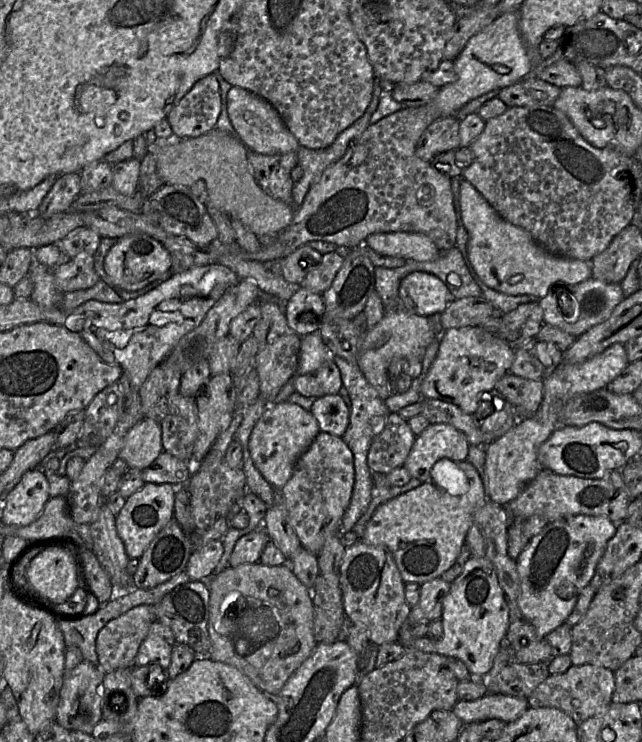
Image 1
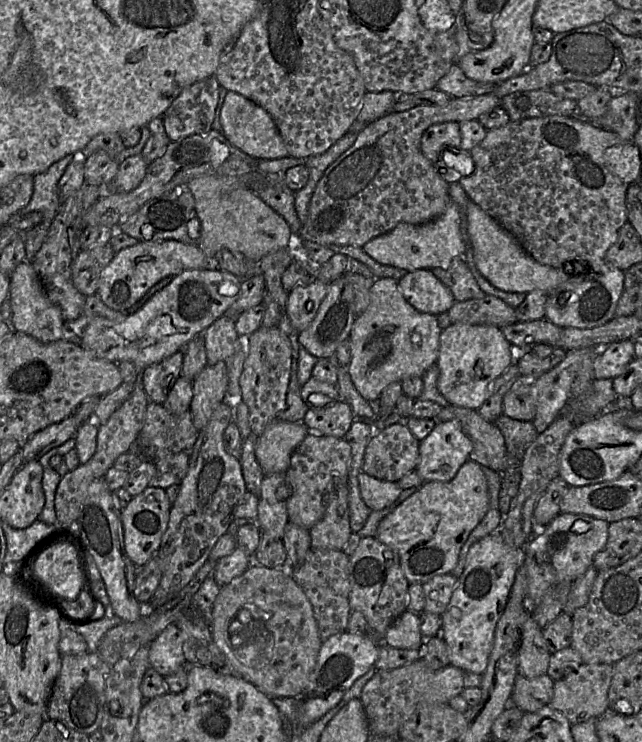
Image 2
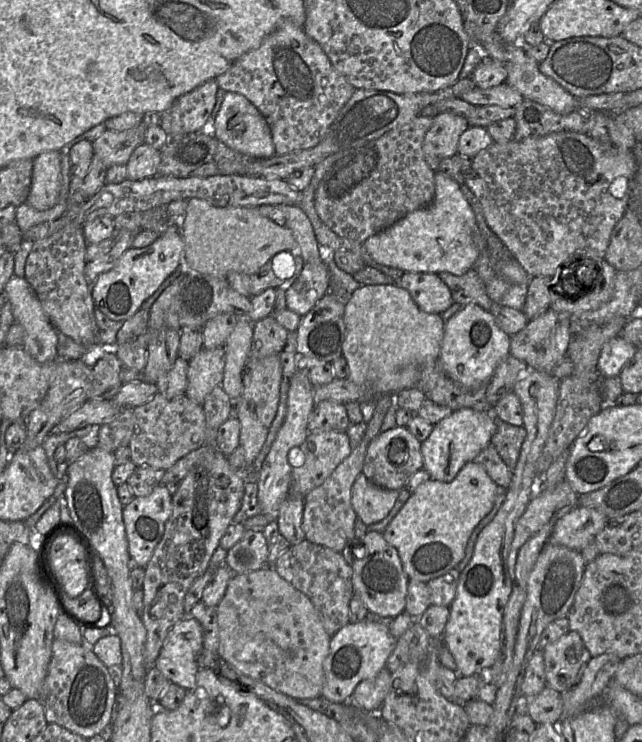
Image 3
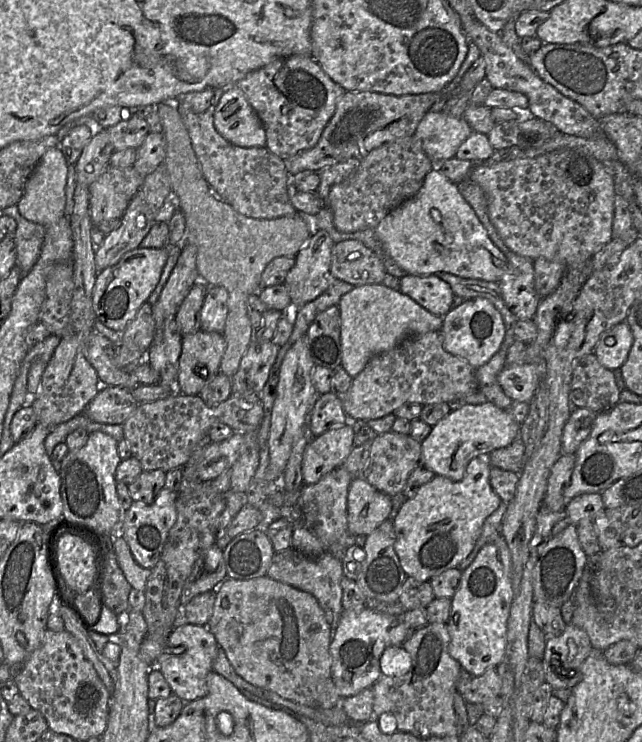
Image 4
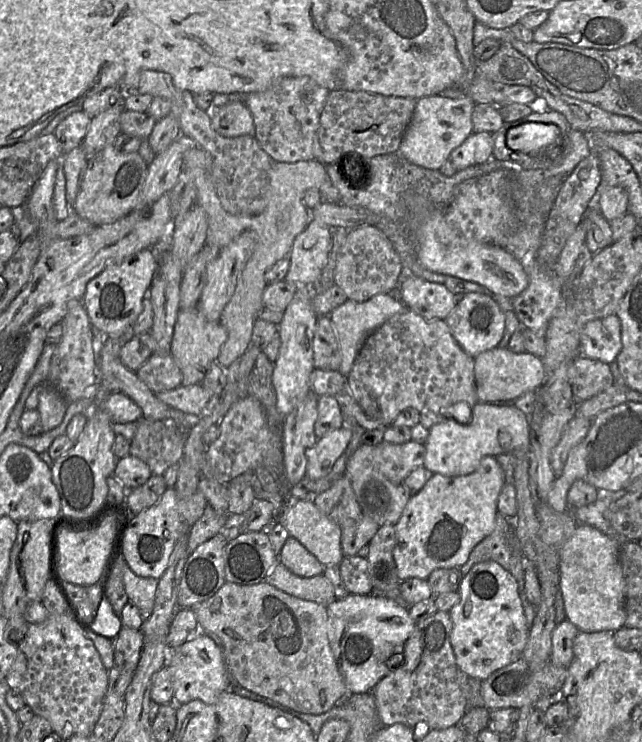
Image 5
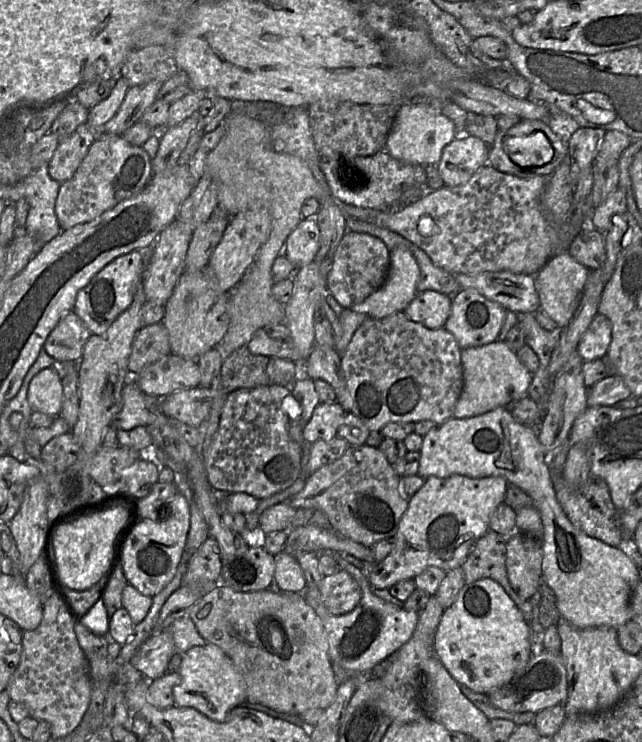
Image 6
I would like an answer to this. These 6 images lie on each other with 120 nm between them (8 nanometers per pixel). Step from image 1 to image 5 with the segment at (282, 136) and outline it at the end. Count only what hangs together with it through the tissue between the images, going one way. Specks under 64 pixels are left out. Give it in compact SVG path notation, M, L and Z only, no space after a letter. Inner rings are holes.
M234 97L229 103L213 108L211 116L213 129L223 137L255 135L253 117L243 97Z

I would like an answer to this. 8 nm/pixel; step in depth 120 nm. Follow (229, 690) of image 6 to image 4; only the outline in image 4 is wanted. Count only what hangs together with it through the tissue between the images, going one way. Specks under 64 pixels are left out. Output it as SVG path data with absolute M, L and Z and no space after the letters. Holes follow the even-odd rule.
M182 624L173 628L166 646L156 662L172 693L184 702L194 701L208 694L207 675L213 670L218 653L218 643L206 626Z

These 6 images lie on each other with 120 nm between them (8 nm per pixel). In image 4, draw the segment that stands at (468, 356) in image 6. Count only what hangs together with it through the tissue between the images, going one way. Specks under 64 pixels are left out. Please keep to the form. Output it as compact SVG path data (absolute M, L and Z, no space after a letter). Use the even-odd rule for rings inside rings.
M531 362L505 366L498 375L503 392L513 401L529 403L539 382L539 367Z

